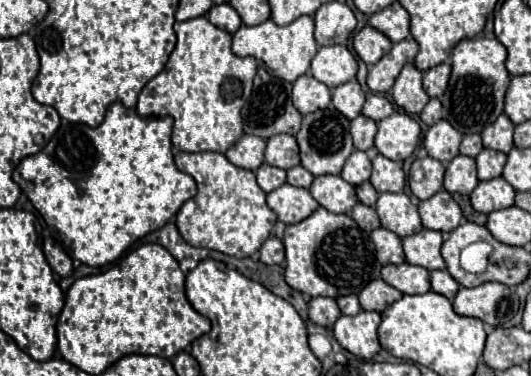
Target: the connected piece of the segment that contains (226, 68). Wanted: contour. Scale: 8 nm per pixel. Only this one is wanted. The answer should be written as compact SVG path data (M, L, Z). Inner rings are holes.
M191 18L185 22L175 22L177 44L171 52L161 74L151 78L139 94L137 112L139 116L173 116L173 146L183 152L227 152L243 136L241 108L251 94L251 84L257 72L257 60L253 56L239 58L231 52L231 34L213 26L207 18Z

